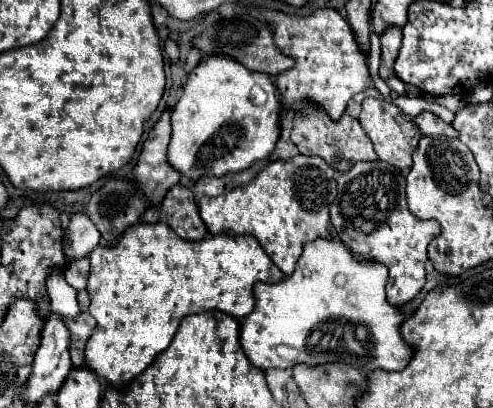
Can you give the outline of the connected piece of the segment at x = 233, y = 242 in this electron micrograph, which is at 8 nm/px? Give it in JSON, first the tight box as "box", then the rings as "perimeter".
{"box":[85,224,283,386],"perimeter":[[[135,224],[127,228],[115,246],[97,246],[91,254],[91,272],[87,292],[91,298],[89,312],[97,320],[97,326],[85,346],[85,362],[93,366],[93,372],[105,378],[107,384],[123,386],[137,374],[141,374],[153,358],[163,352],[183,316],[199,314],[207,310],[221,310],[235,318],[245,318],[255,306],[253,286],[255,282],[283,280],[283,272],[263,252],[255,236],[207,236],[199,242],[187,242],[179,238],[167,224]]]}

